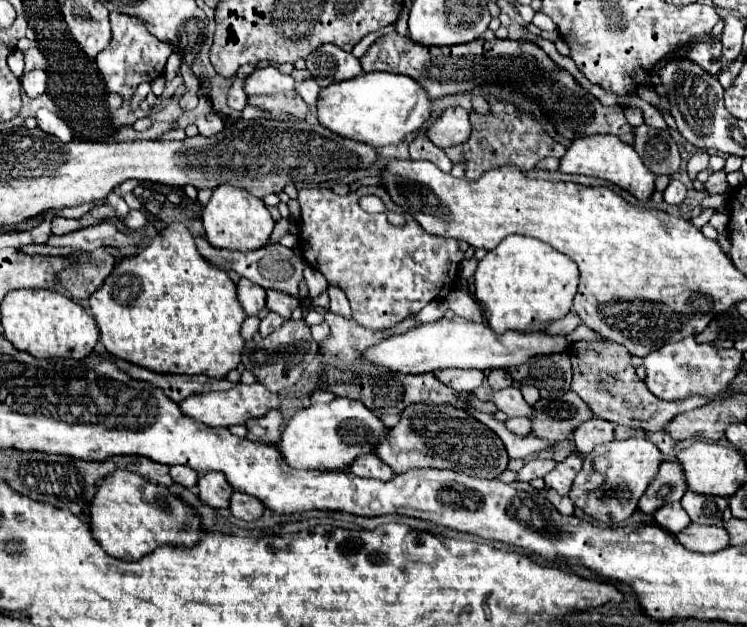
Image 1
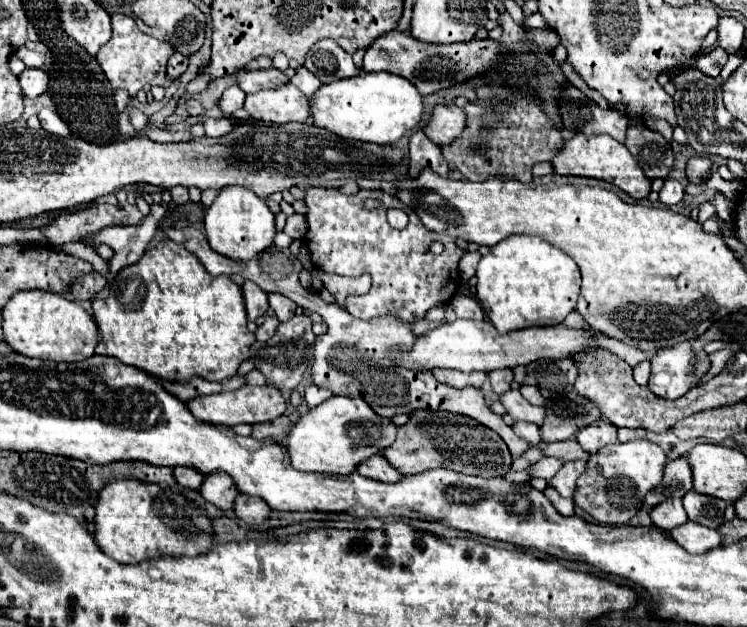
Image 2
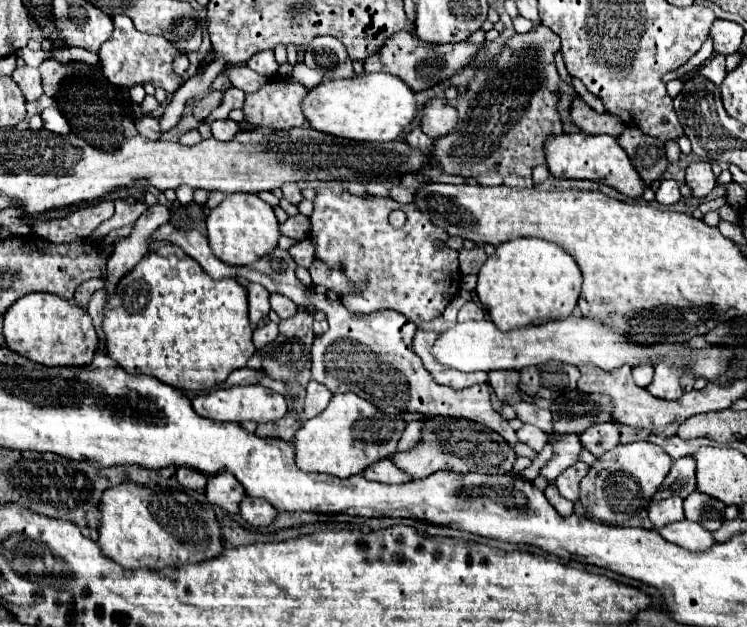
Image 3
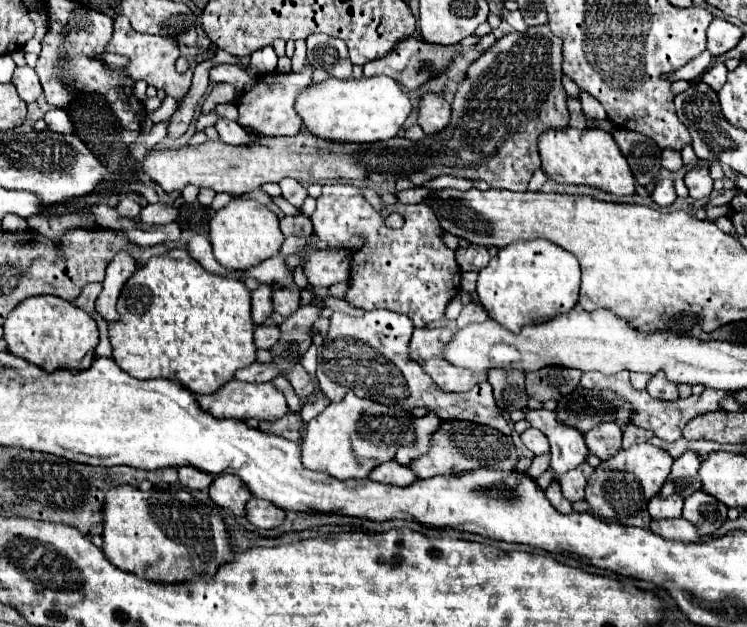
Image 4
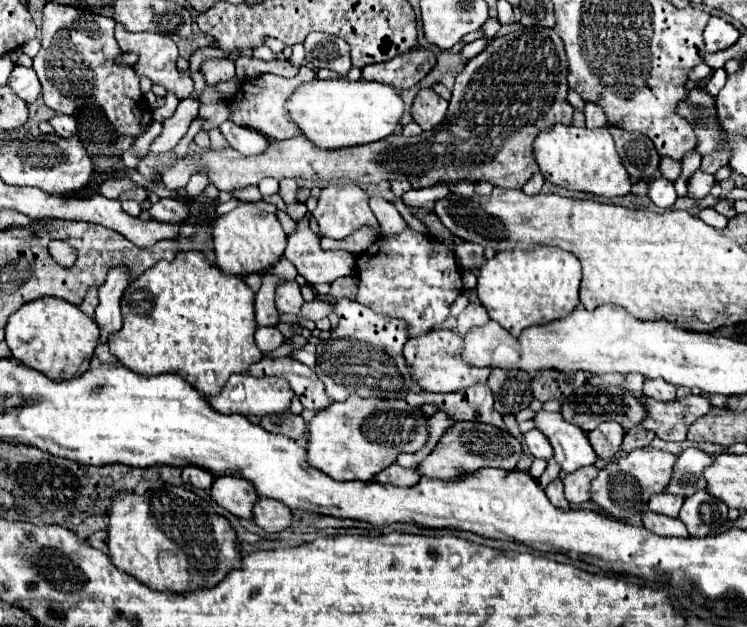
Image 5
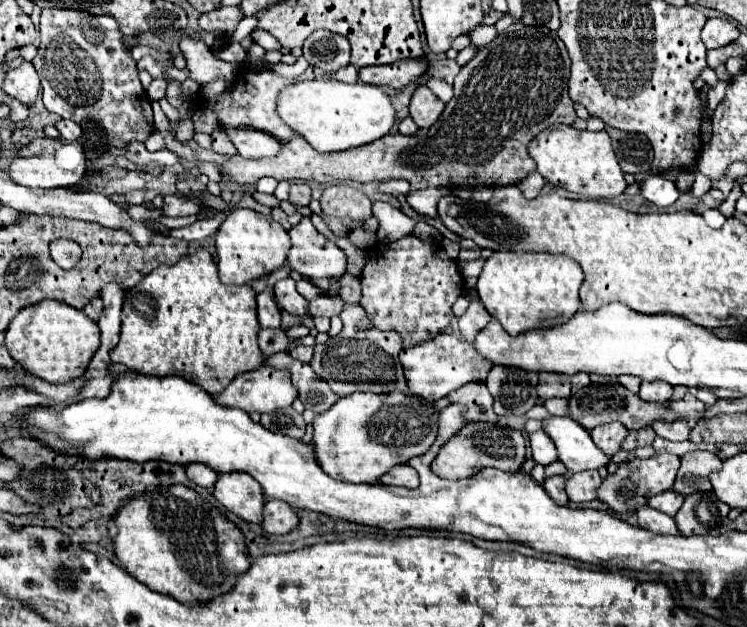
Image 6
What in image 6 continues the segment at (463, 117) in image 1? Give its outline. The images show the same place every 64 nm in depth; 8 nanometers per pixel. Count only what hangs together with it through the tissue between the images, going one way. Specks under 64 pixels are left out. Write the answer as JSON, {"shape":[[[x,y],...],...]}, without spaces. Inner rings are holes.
{"shape":[[[418,86],[410,100],[410,116],[418,128],[430,128],[444,110],[444,102],[434,96],[428,86]]]}

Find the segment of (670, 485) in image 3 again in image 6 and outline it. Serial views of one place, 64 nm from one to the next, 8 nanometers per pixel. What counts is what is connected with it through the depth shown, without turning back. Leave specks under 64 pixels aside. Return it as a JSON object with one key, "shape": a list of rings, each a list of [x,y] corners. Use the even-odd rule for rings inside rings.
{"shape":[[[688,452],[682,456],[682,466],[678,470],[674,490],[682,496],[694,492],[710,492],[710,474],[712,470],[720,470],[722,460],[714,452]]]}

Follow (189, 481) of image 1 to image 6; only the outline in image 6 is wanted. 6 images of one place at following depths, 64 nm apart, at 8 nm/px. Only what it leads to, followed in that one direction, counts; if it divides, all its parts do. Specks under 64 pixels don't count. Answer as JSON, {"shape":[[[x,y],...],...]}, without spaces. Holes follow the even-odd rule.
{"shape":[[[188,464],[186,466],[186,474],[188,474],[188,478],[192,482],[196,482],[198,486],[204,486],[208,490],[214,486],[214,482],[218,478],[218,474],[212,468],[204,466],[204,464]]]}

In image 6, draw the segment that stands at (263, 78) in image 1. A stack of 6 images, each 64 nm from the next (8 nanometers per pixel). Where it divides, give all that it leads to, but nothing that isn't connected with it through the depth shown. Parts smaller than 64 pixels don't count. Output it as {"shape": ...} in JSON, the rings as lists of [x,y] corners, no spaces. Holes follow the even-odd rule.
{"shape":[[[184,36],[180,40],[180,50],[186,58],[186,70],[190,80],[196,80],[198,84],[208,84],[218,76],[226,76],[228,80],[234,78],[234,64],[216,60],[206,42]]]}

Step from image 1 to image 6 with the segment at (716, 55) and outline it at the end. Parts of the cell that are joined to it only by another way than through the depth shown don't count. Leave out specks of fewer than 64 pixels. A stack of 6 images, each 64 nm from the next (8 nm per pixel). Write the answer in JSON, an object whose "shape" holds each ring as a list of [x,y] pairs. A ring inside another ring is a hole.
{"shape":[[[718,82],[714,88],[708,90],[708,108],[710,110],[716,110],[720,100],[724,98],[724,92],[726,92],[726,82]]]}

